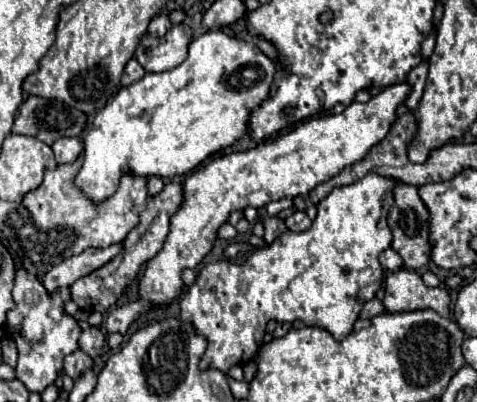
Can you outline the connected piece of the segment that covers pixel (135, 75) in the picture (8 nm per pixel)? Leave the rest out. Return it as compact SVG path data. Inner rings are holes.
M133 58L133 60L129 60L127 66L125 66L125 72L123 72L123 76L121 76L121 84L123 84L123 86L129 86L129 84L141 80L143 74L145 74L145 68L141 68L141 64L137 64L137 60Z

